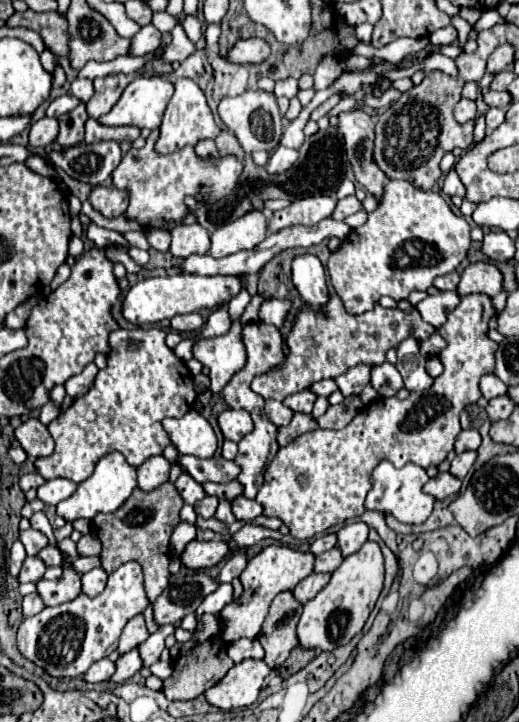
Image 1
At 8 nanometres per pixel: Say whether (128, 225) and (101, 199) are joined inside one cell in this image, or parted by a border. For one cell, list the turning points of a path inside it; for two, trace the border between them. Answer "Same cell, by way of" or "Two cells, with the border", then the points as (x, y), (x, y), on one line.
Two cells, with the border (89, 201), (90, 203), (92, 203), (92, 207), (94, 207), (94, 209), (98, 211), (98, 213), (101, 213), (106, 218), (118, 218), (125, 214)

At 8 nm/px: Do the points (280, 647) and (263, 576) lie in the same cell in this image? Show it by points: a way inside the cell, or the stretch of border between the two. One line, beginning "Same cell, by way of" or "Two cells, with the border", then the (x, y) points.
Two cells, with the border (257, 638), (268, 616), (274, 597), (282, 591), (293, 591)

